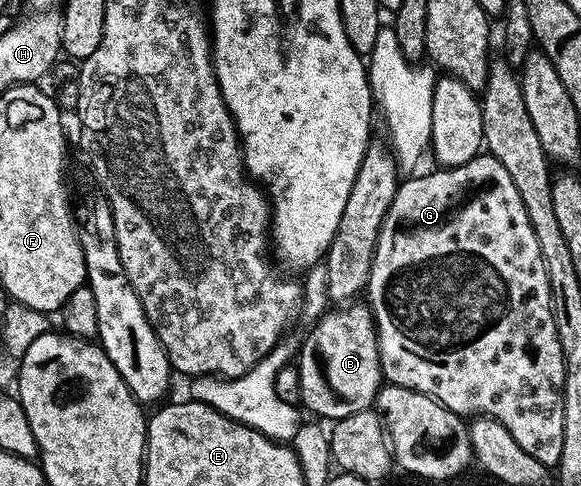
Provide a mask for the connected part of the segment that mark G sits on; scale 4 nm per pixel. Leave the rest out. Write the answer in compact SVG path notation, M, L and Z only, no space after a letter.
M490 154L477 155L456 168L440 167L435 171L439 172L431 172L428 176L415 174L400 183L393 198L393 206L389 206L389 214L385 214L385 222L377 238L373 266L365 289L365 300L375 318L375 333L379 335L379 357L383 367L383 379L387 384L424 392L458 416L464 418L489 416L501 422L501 426L505 426L505 430L513 434L517 446L521 446L525 454L533 454L533 458L537 458L537 462L542 464L558 465L563 433L565 362L561 354L561 342L557 338L557 326L553 322L551 313L549 278L545 274L541 246L537 246L537 234L533 234L533 226L529 226L529 214L525 214L525 202L521 202L521 194L517 194L517 186L513 186L505 166L501 166L501 162L497 162L497 158L493 158Z

